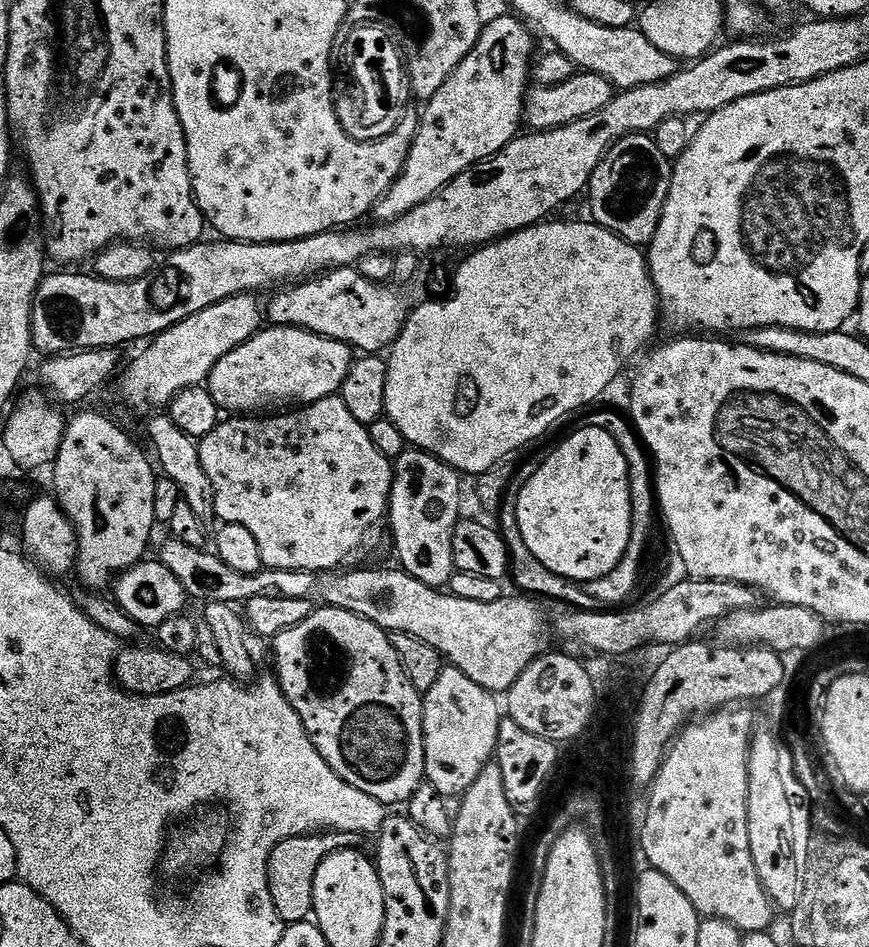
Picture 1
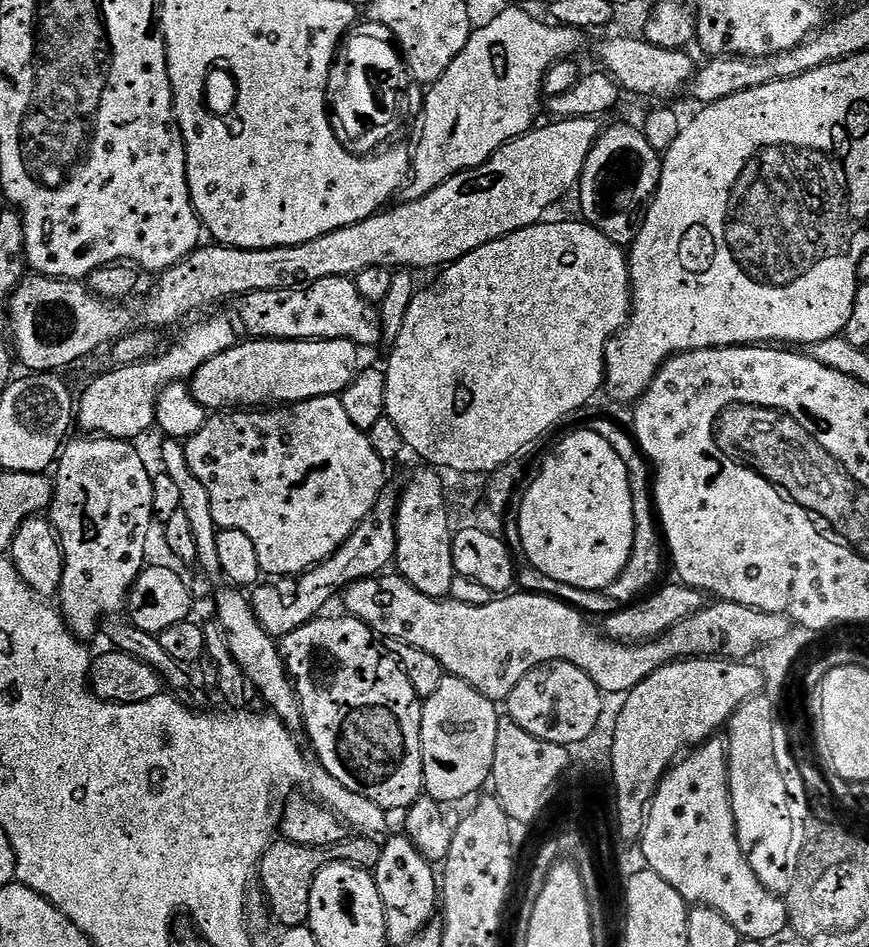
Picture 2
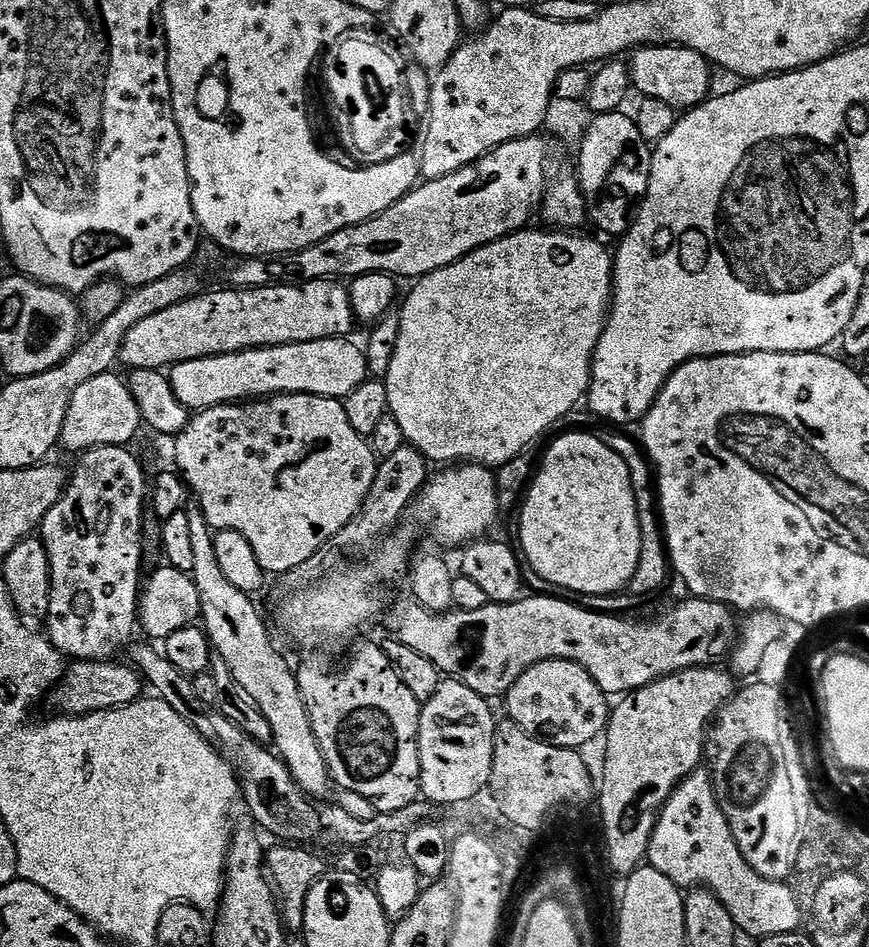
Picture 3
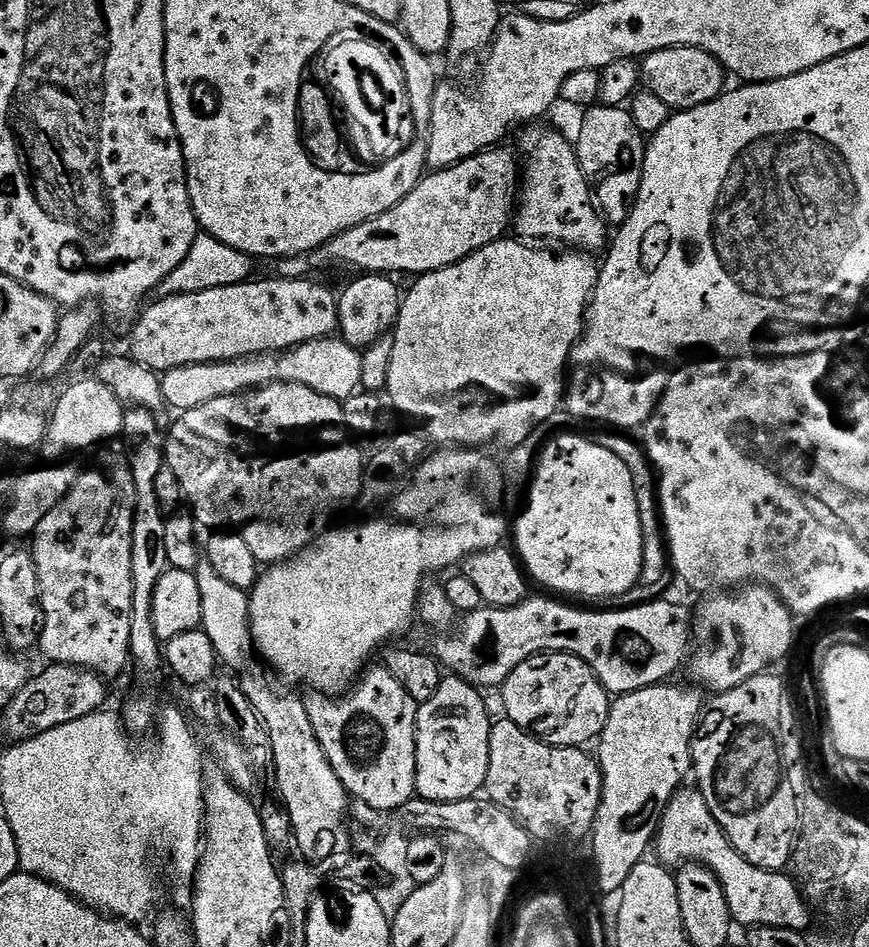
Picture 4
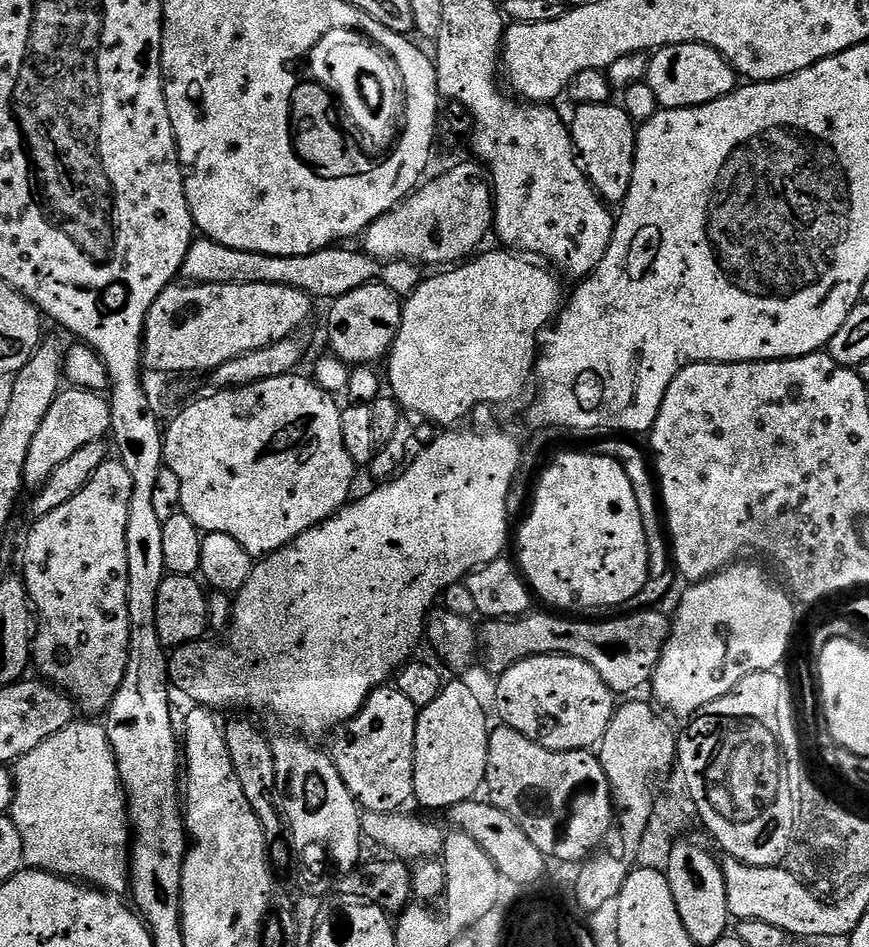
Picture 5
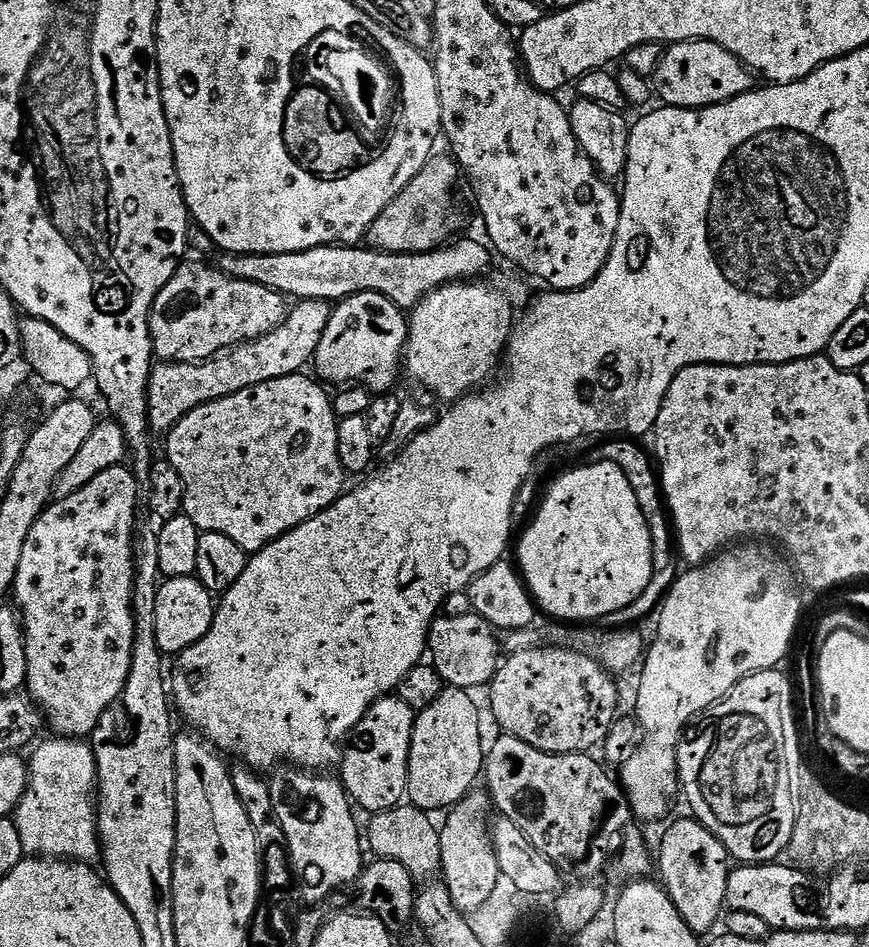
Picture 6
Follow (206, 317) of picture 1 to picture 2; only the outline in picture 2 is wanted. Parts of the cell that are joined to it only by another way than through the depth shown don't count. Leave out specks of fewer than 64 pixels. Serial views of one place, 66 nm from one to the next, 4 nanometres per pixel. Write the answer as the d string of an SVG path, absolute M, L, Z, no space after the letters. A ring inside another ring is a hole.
M212 316L196 324L172 349L161 351L151 360L122 364L113 372L96 376L78 396L78 424L88 434L103 434L109 440L139 441L143 432L153 431L156 422L156 399L167 384L191 381L192 375L210 358L230 350L238 343L237 325L224 316Z

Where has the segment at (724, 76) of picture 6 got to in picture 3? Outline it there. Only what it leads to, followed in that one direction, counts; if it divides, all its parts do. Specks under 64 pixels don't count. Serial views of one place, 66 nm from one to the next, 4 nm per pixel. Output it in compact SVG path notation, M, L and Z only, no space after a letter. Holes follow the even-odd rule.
M645 46L635 49L631 56L632 86L637 93L641 92L641 97L661 100L677 110L687 110L704 103L713 91L713 69L708 60L694 50L679 46Z

